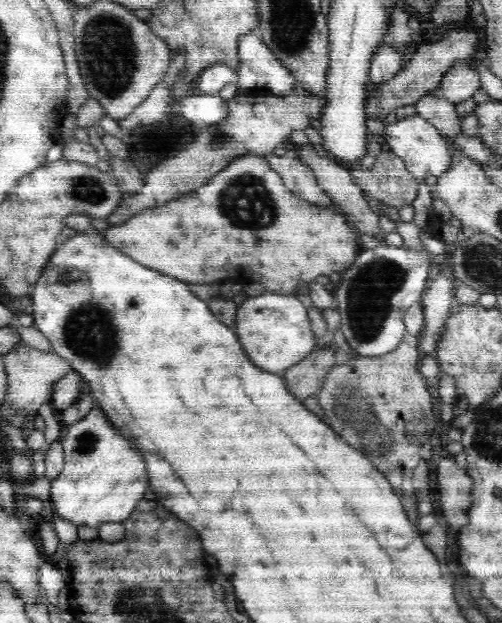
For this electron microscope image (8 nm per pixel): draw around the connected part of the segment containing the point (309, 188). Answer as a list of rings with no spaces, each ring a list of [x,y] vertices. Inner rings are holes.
[[[271,154],[267,156],[267,161],[268,164],[281,175],[281,178],[284,180],[284,185],[289,191],[294,193],[295,197],[299,197],[301,200],[305,200],[316,206],[321,206],[322,208],[335,208],[331,198],[318,185],[318,180],[314,172],[309,166],[301,162],[301,160]]]

